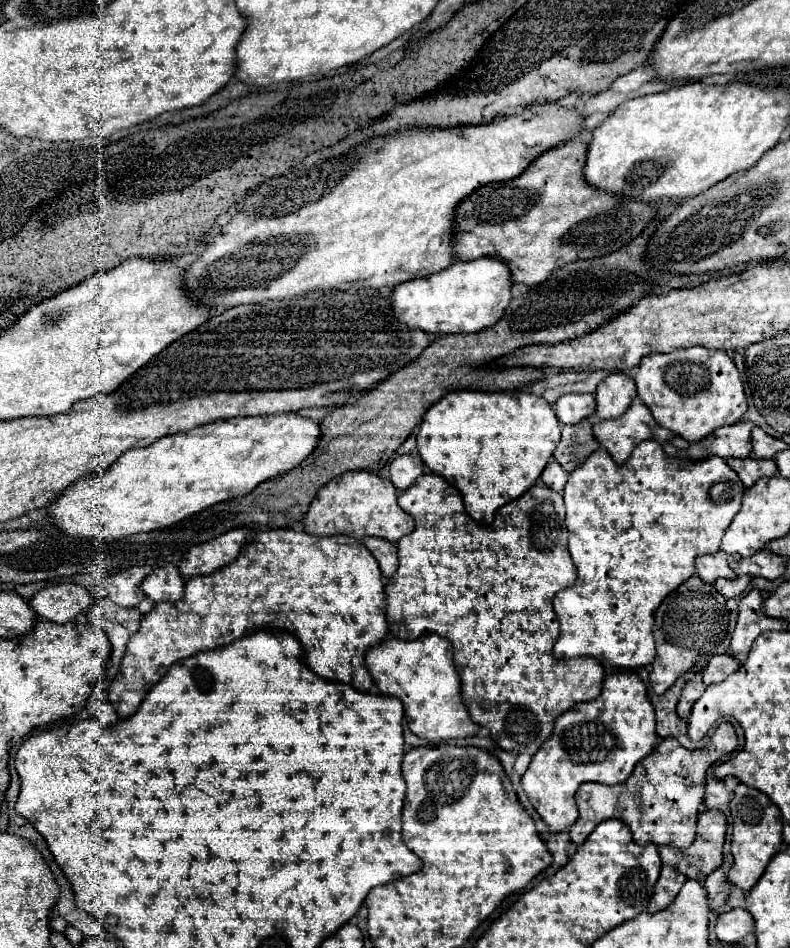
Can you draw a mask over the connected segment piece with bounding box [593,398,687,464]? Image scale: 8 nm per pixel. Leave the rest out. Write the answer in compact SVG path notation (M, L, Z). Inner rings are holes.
M639 398L631 402L629 410L621 418L599 420L597 424L593 424L593 434L617 464L623 464L631 456L633 448L647 438L655 438L661 444L669 442L679 448L687 446L681 436L663 430L659 424L655 424L651 412Z

